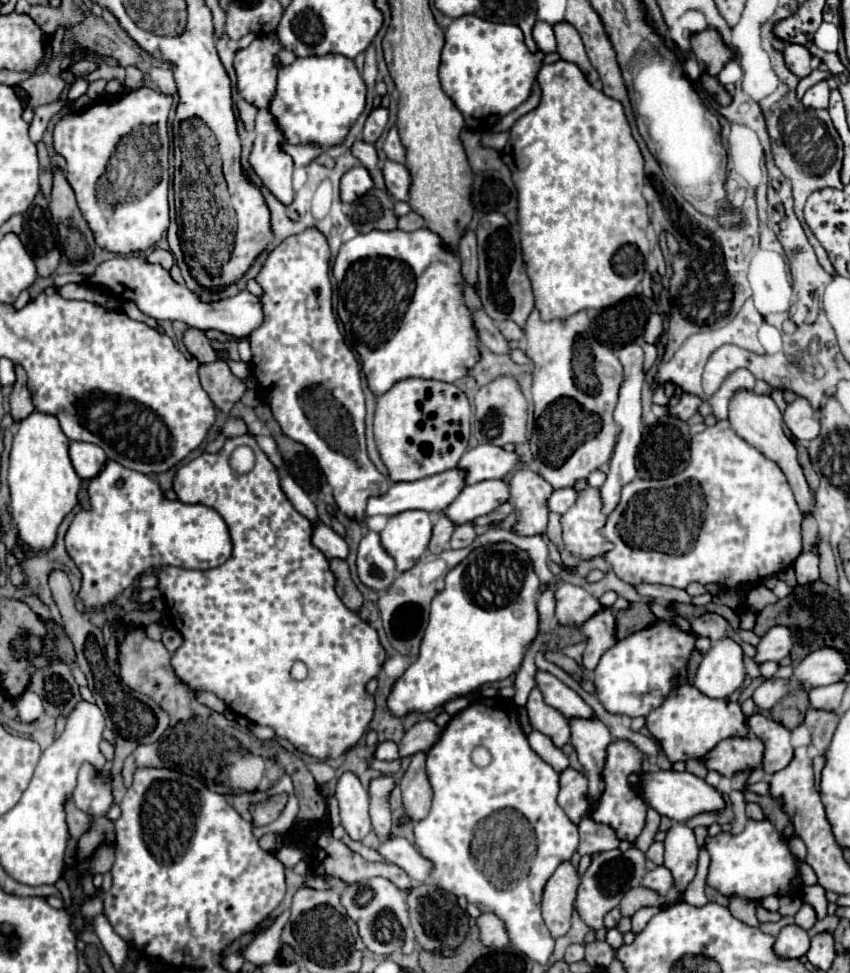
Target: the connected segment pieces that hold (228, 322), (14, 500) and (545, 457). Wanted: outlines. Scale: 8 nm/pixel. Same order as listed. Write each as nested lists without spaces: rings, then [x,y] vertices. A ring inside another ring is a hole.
[[[113,258],[97,266],[97,270],[87,276],[91,286],[99,286],[109,290],[113,296],[119,296],[119,284],[123,284],[123,298],[133,300],[141,312],[153,316],[157,320],[181,320],[191,328],[199,330],[221,330],[225,334],[233,334],[237,338],[249,336],[259,324],[263,324],[263,306],[257,296],[243,290],[233,298],[219,300],[219,302],[201,302],[195,294],[191,294],[185,284],[177,284],[171,280],[169,272],[163,270],[159,264],[147,264],[143,258]]]
[[[33,410],[19,422],[19,430],[13,436],[7,480],[11,490],[11,514],[19,526],[21,540],[35,550],[49,550],[61,520],[77,504],[81,486],[81,478],[69,458],[69,440],[63,436],[55,416]]]
[[[533,308],[533,312],[527,318],[527,324],[525,324],[525,352],[527,356],[533,360],[533,404],[535,404],[535,422],[537,422],[537,432],[533,434],[531,438],[531,452],[533,452],[533,464],[529,466],[531,470],[535,470],[537,474],[541,474],[555,490],[561,490],[561,488],[569,488],[575,484],[575,480],[581,480],[581,478],[587,478],[593,470],[601,468],[603,464],[609,462],[611,454],[613,454],[613,446],[615,446],[615,440],[617,440],[617,434],[619,434],[619,428],[617,424],[613,422],[613,410],[615,410],[615,404],[617,404],[617,392],[619,392],[619,386],[623,382],[623,368],[617,360],[617,356],[607,348],[607,346],[601,346],[595,342],[593,338],[593,332],[591,332],[591,320],[587,316],[587,310],[583,312],[577,312],[565,320],[541,320],[539,316],[539,310]]]

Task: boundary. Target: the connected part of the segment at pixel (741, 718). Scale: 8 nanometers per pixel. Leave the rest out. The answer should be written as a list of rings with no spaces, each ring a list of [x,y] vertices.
[[[685,678],[681,680],[681,686],[663,702],[663,706],[647,716],[647,728],[653,738],[659,740],[665,756],[671,762],[687,762],[689,758],[699,760],[699,756],[703,756],[707,748],[715,748],[719,740],[727,740],[727,736],[747,738],[749,734],[749,724],[739,702],[731,702],[727,698],[711,700],[695,686],[689,686]]]

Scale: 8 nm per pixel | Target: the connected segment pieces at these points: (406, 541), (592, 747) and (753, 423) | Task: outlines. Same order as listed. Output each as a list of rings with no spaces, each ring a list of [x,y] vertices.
[[[423,510],[401,512],[391,516],[387,526],[381,530],[383,548],[395,558],[397,570],[405,572],[423,556],[433,534],[431,516]]]
[[[571,718],[571,744],[577,750],[579,762],[589,778],[589,802],[597,800],[603,792],[599,772],[605,762],[605,748],[613,740],[607,726],[599,718]]]
[[[741,390],[731,398],[729,404],[729,424],[733,426],[733,430],[745,440],[749,442],[753,448],[757,448],[765,458],[769,458],[771,462],[775,462],[783,474],[787,476],[787,482],[795,494],[795,500],[803,512],[803,516],[809,516],[815,504],[815,494],[811,492],[803,468],[797,460],[797,448],[793,444],[793,440],[783,432],[783,414],[779,412],[779,408],[775,406],[775,402],[769,396],[759,396],[755,392],[747,392]]]

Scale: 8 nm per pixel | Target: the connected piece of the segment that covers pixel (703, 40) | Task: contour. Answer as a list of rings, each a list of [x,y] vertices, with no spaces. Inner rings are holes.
[[[707,28],[703,32],[693,34],[691,50],[697,56],[699,66],[711,76],[717,76],[721,68],[735,58],[735,52],[723,44],[721,34],[715,28]]]

